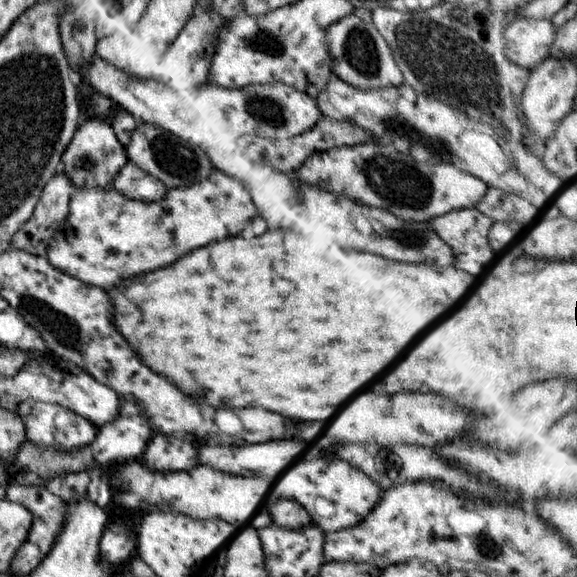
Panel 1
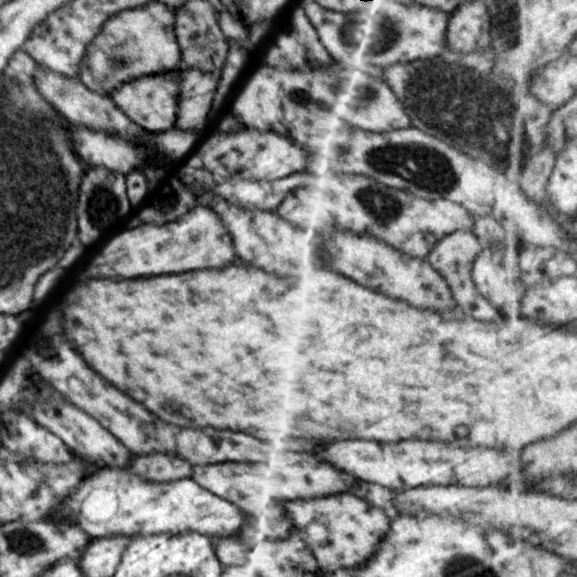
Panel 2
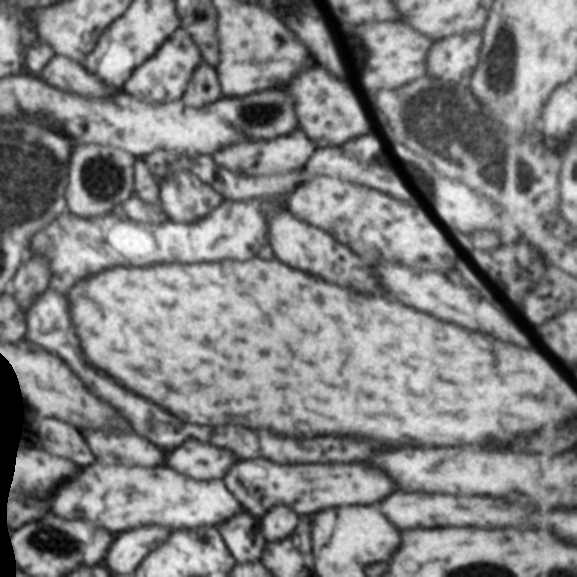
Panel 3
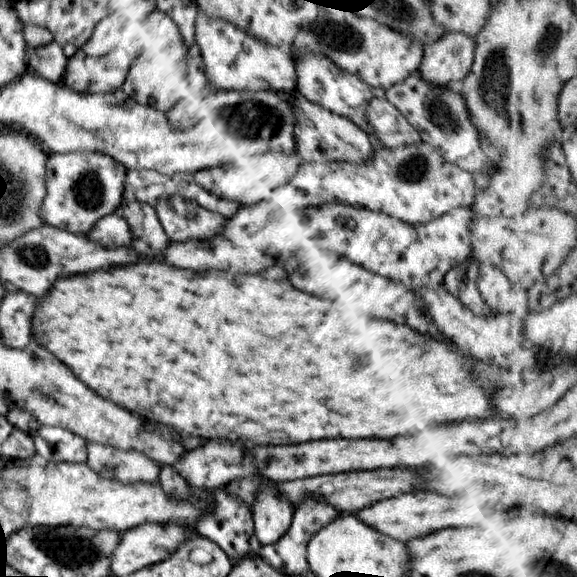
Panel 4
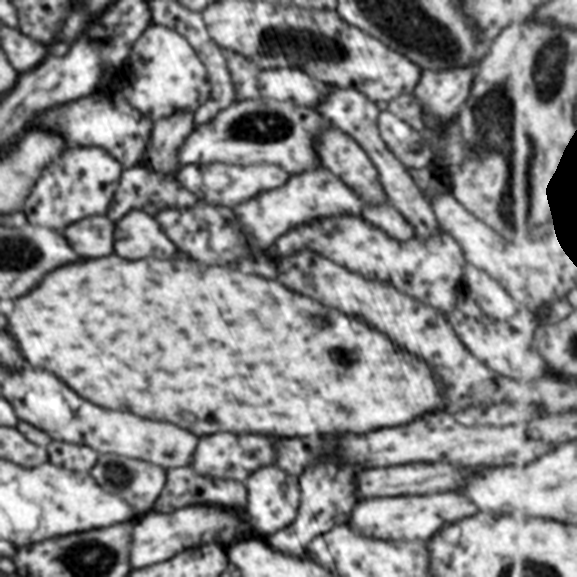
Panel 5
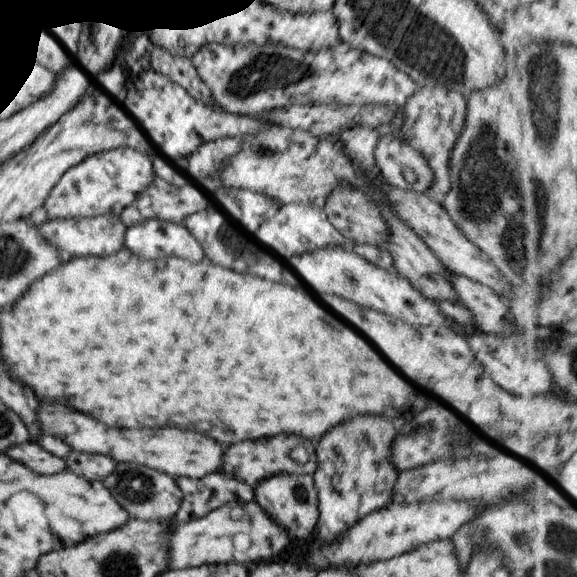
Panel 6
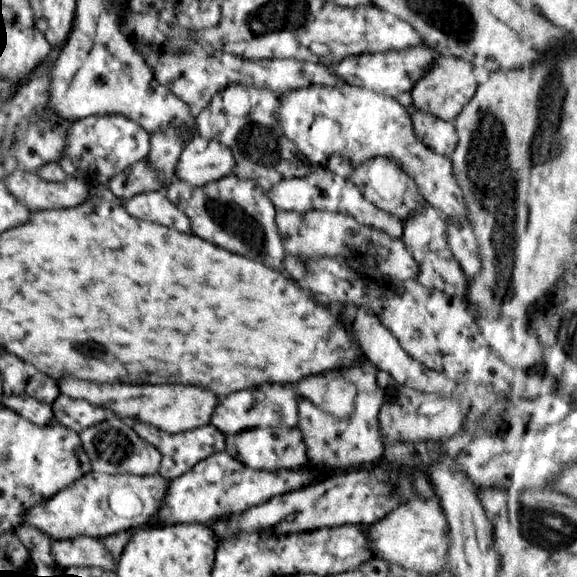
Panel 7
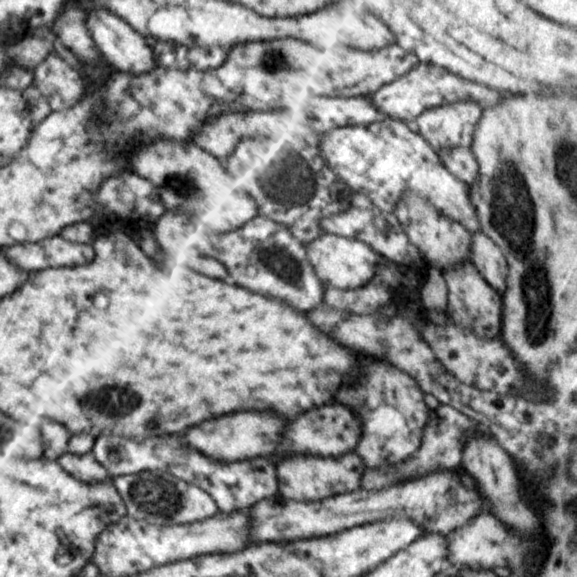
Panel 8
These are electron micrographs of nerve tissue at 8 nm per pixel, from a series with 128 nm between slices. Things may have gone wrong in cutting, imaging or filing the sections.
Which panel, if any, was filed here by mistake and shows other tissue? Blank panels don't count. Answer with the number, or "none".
none

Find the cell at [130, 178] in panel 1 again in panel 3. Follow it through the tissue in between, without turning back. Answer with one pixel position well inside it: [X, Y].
[135, 210]

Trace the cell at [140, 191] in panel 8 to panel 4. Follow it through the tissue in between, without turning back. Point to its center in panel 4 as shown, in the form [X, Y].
[81, 190]

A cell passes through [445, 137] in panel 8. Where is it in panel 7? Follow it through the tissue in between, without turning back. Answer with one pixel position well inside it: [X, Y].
[450, 83]

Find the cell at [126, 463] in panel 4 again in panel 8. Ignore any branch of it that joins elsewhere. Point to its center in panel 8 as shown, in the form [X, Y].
[153, 496]

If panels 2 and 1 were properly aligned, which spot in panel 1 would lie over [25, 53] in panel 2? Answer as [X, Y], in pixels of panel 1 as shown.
[36, 17]

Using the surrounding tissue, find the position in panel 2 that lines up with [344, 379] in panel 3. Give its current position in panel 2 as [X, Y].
[324, 378]

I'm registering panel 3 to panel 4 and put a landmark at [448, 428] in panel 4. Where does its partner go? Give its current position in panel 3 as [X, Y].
[471, 428]

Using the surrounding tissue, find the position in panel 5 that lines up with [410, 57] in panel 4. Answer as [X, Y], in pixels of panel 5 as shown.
[415, 65]

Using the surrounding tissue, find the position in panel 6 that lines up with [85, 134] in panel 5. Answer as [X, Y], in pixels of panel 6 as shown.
[107, 134]

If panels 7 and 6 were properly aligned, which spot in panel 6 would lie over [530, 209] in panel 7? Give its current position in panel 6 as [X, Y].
[540, 260]

